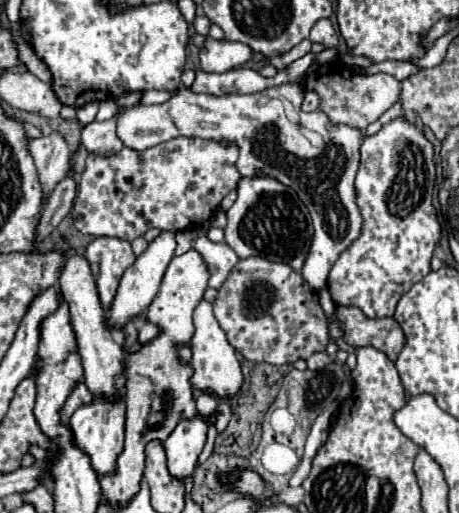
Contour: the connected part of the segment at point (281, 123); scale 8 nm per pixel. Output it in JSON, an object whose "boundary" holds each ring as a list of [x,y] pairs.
{"boundary":[[[301,84],[273,86],[247,96],[209,96],[179,88],[179,94],[163,104],[139,104],[123,112],[119,138],[131,150],[147,150],[177,136],[235,142],[241,150],[237,162],[241,176],[255,172],[269,174],[291,186],[309,208],[315,234],[301,274],[313,290],[321,290],[339,254],[359,238],[359,230],[363,228],[363,216],[355,202],[355,174],[359,170],[363,130],[343,124],[335,126],[321,110],[303,112],[303,94]]]}

